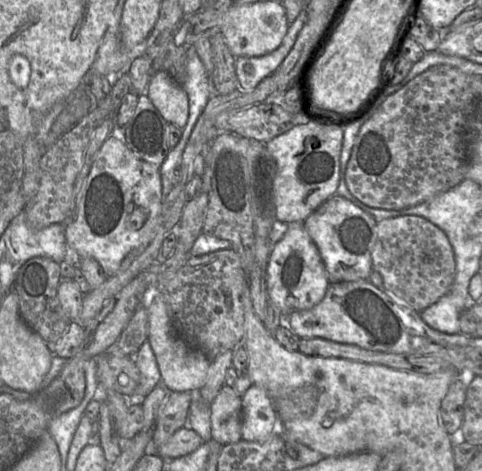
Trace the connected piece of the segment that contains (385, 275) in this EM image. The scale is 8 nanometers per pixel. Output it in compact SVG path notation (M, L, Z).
M403 215L378 221L371 260L372 269L382 276L384 291L418 313L445 296L455 278L454 252L446 234L420 216Z

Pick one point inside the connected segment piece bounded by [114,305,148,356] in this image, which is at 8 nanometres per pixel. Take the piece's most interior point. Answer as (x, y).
(135, 333)

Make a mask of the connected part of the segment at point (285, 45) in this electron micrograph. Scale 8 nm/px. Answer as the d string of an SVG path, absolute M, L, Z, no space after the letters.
M306 6L288 27L281 44L269 54L257 57L239 56L235 59L240 90L252 91L263 79L273 74L292 49L307 18Z

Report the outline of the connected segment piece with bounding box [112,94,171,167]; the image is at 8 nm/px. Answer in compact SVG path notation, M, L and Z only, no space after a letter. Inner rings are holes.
M143 94L130 121L123 127L115 126L112 135L120 136L139 159L160 167L171 150L167 145L168 123Z

